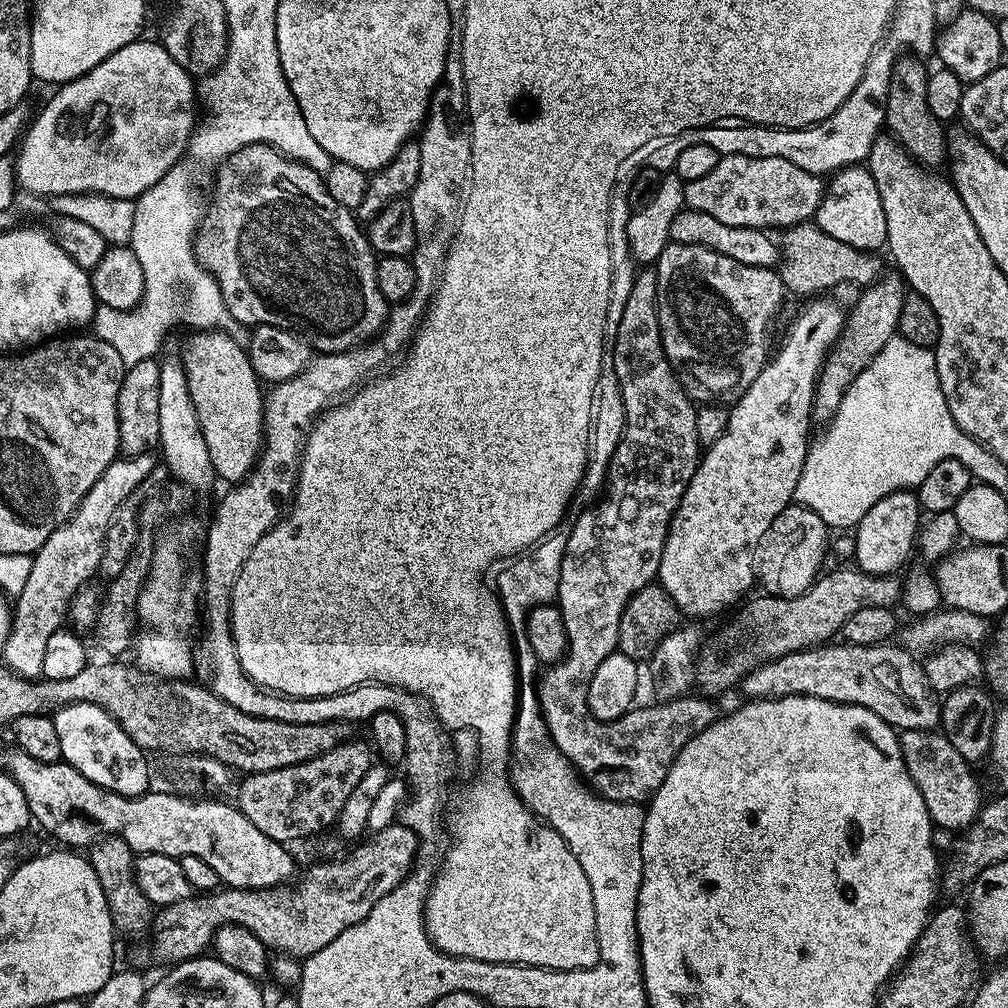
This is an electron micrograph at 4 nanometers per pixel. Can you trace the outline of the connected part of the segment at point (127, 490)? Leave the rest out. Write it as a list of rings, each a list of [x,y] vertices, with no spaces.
[[[152,454],[142,456],[124,456],[102,470],[102,478],[86,490],[86,498],[76,507],[74,514],[32,556],[30,578],[22,586],[22,594],[14,598],[12,629],[10,638],[6,638],[6,650],[2,660],[11,672],[25,676],[28,680],[43,677],[42,658],[46,658],[46,646],[50,637],[65,627],[70,616],[72,600],[81,588],[89,583],[92,575],[100,572],[100,559],[104,553],[106,534],[110,522],[116,517],[116,511],[134,494],[134,490],[154,470],[158,462]]]

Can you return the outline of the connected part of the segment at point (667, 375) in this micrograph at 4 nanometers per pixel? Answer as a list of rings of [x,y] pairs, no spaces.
[[[644,266],[637,271],[636,281],[634,286],[630,286],[630,298],[626,298],[626,306],[622,306],[622,322],[618,322],[618,334],[610,344],[610,367],[614,370],[614,374],[618,378],[618,386],[622,394],[622,402],[624,403],[624,433],[618,442],[618,446],[614,450],[611,462],[608,463],[608,475],[606,477],[606,489],[608,493],[604,496],[604,501],[597,508],[588,508],[576,521],[572,524],[572,529],[566,532],[564,542],[564,557],[562,558],[562,566],[560,567],[560,577],[558,578],[558,594],[556,595],[555,603],[560,610],[560,616],[564,619],[564,629],[568,635],[568,651],[565,652],[563,660],[557,660],[555,664],[547,669],[548,673],[540,680],[540,696],[538,695],[538,707],[543,715],[548,732],[552,736],[552,740],[558,746],[560,753],[567,758],[576,768],[576,771],[581,773],[589,788],[596,793],[597,796],[605,796],[607,800],[621,800],[627,804],[643,805],[651,800],[653,794],[658,790],[658,786],[662,786],[662,782],[666,778],[666,774],[670,770],[670,766],[674,762],[674,758],[678,758],[678,754],[682,750],[682,746],[686,746],[686,742],[690,742],[690,738],[694,738],[702,730],[706,730],[718,718],[718,711],[703,695],[692,696],[693,694],[685,694],[675,700],[667,701],[666,708],[668,712],[660,712],[657,716],[652,716],[648,720],[648,732],[635,732],[628,725],[628,722],[619,720],[599,720],[594,718],[594,714],[590,714],[590,706],[588,705],[588,691],[590,690],[590,678],[594,674],[594,670],[598,670],[598,662],[602,662],[602,658],[606,658],[611,652],[617,651],[618,648],[618,630],[622,622],[622,610],[626,610],[626,606],[630,602],[630,598],[638,590],[642,590],[647,584],[653,583],[659,577],[660,563],[662,562],[662,550],[666,546],[666,534],[668,533],[668,523],[672,521],[672,515],[678,510],[678,506],[682,502],[682,494],[686,494],[686,486],[690,482],[690,478],[694,478],[696,468],[700,465],[702,455],[702,445],[698,438],[698,426],[696,425],[696,409],[691,395],[686,391],[683,384],[680,383],[680,378],[676,371],[672,369],[672,363],[668,361],[668,356],[664,352],[662,346],[662,338],[660,337],[660,327],[658,326],[658,314],[656,313],[656,270],[652,266]]]

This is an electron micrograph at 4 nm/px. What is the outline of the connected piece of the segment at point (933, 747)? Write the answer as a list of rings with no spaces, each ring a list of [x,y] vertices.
[[[903,729],[899,733],[902,758],[906,762],[906,770],[910,770],[910,778],[914,778],[914,786],[918,786],[918,794],[922,794],[922,802],[926,802],[926,810],[930,814],[933,825],[937,829],[945,828],[953,834],[969,828],[974,818],[980,813],[982,799],[980,788],[976,785],[973,765],[969,764],[954,746],[945,738],[943,731]]]

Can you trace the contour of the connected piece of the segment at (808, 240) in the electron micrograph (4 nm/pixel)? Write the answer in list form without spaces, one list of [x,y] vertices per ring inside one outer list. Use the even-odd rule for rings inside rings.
[[[815,222],[792,224],[783,229],[784,240],[779,241],[780,258],[778,271],[785,289],[796,296],[812,298],[824,294],[827,288],[836,288],[839,284],[860,284],[867,286],[880,279],[882,269],[875,251],[864,251],[840,242],[826,234]]]

